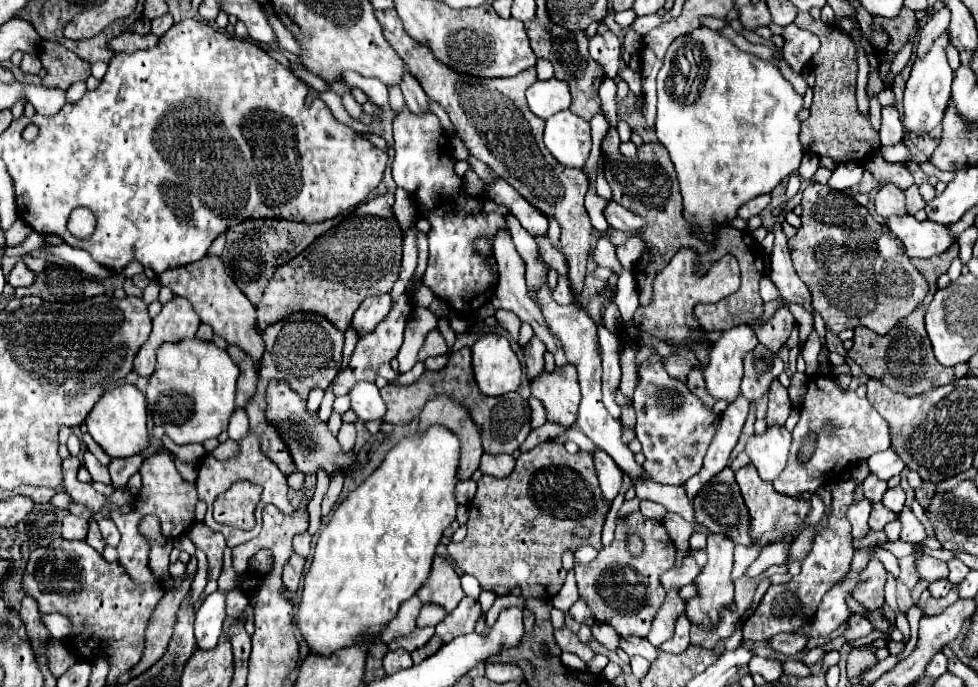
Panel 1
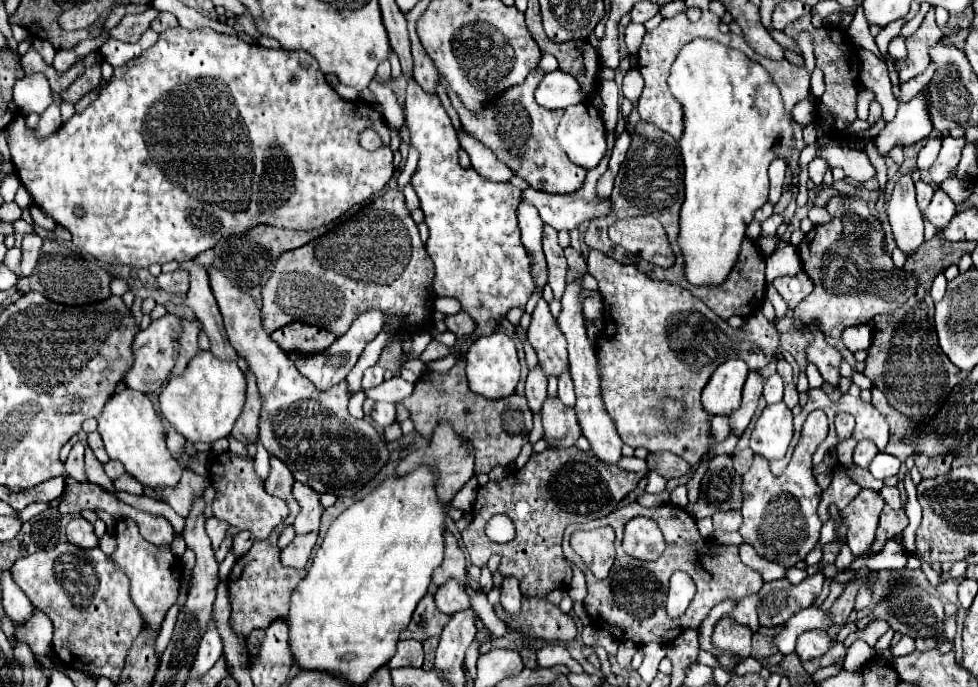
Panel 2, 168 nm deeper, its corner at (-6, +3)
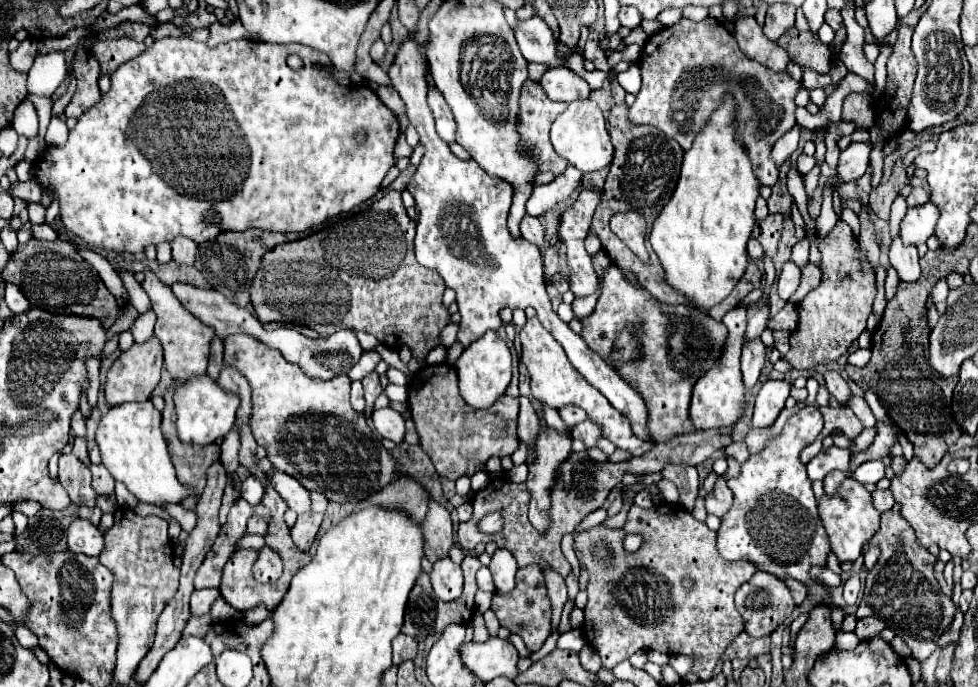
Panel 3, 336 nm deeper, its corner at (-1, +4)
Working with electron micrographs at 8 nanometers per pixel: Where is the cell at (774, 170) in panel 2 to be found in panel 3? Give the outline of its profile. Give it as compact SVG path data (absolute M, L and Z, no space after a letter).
M795 124L795 128L793 128L791 132L787 132L787 134L785 134L777 144L775 144L775 148L773 148L773 158L777 160L779 166L783 164L783 160L785 160L787 156L791 156L791 152L797 150L799 134L801 134L801 126Z

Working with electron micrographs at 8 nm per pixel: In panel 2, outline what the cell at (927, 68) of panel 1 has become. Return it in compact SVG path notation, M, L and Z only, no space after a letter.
M922 89L912 101L900 103L898 113L886 127L878 133L876 147L880 155L888 155L894 145L912 145L920 139L926 139L932 131L932 117L928 115L928 91Z

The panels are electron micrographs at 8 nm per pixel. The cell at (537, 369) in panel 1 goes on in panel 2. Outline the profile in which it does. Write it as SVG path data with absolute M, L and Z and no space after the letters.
M536 365L534 369L530 369L528 379L526 379L526 399L528 399L532 413L538 413L542 409L546 395L548 395L546 393L546 375L540 369L540 365Z

